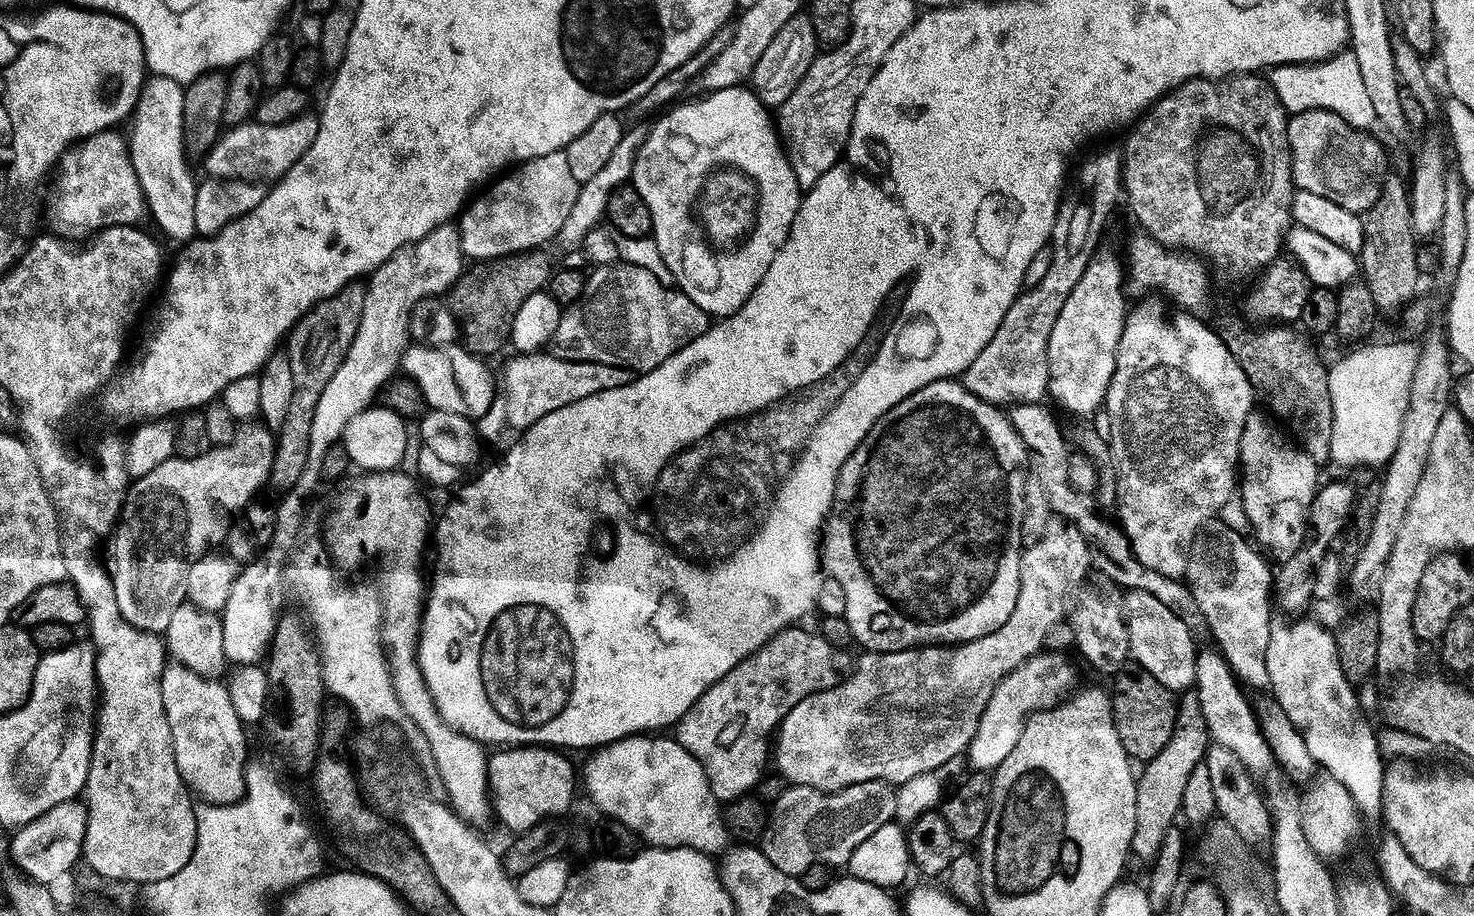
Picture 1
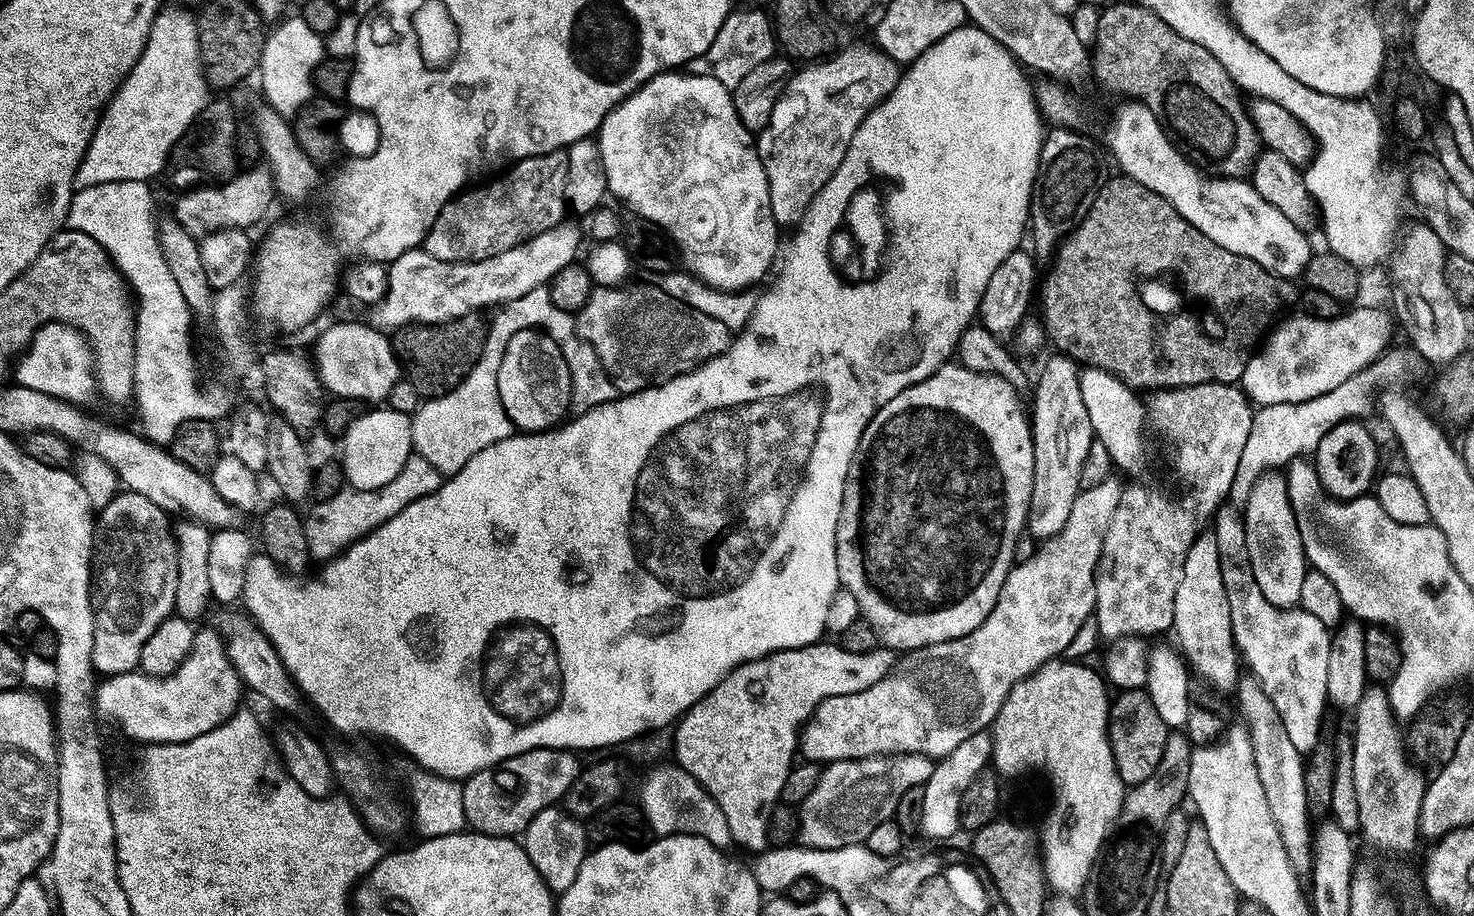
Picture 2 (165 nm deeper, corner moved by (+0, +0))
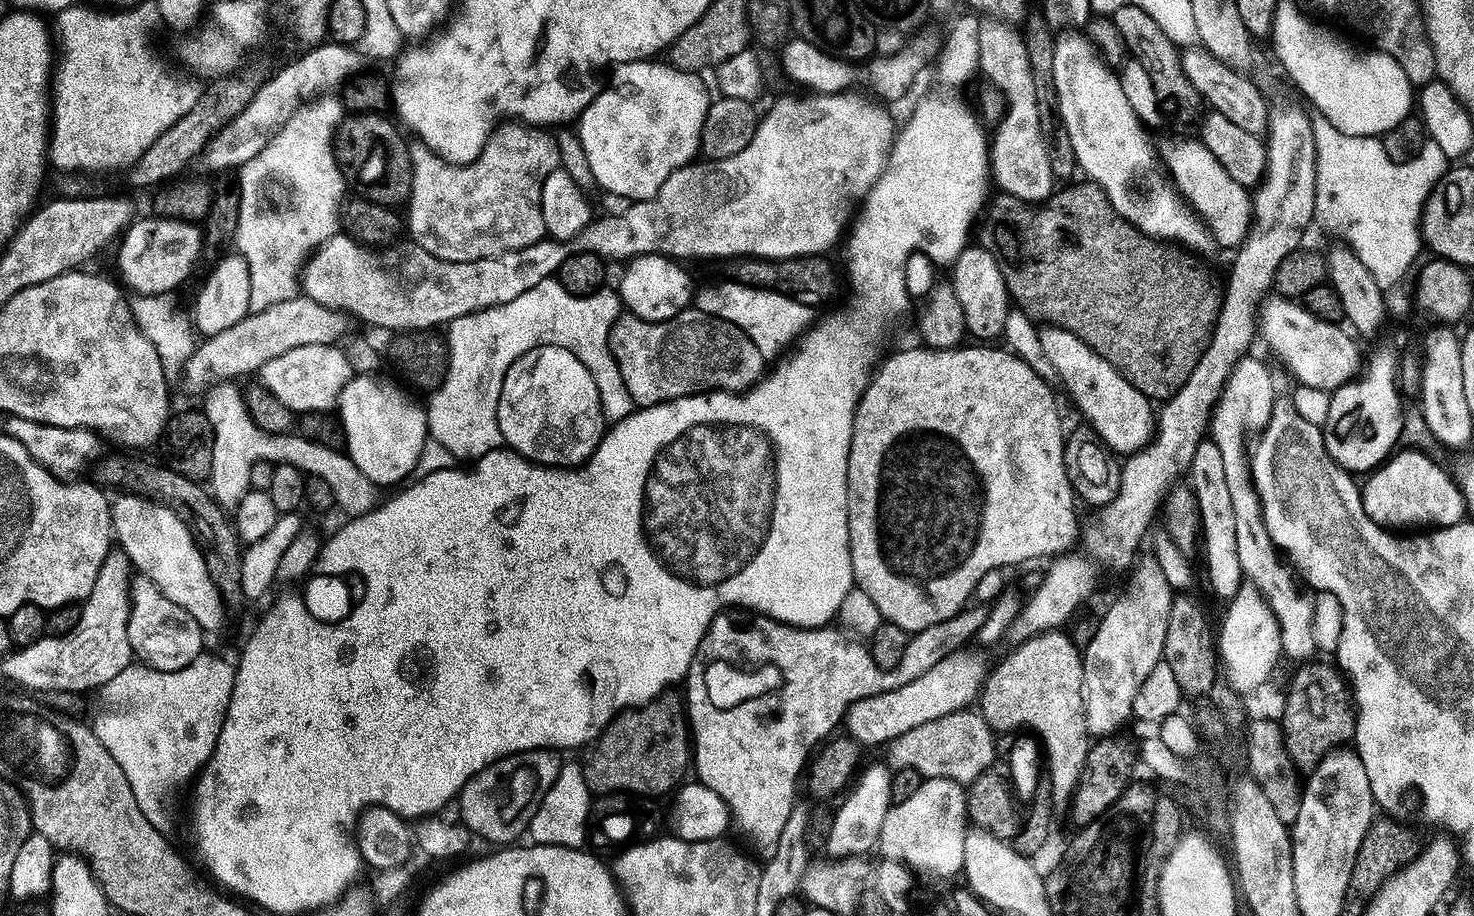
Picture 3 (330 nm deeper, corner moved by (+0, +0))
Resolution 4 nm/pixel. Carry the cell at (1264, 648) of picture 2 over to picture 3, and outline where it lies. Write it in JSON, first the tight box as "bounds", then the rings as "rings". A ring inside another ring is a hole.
{"bounds":[1190,438,1242,602],"rings":[[[1210,438],[1200,441],[1194,450],[1190,465],[1192,481],[1190,486],[1196,494],[1196,505],[1200,510],[1200,532],[1202,548],[1204,544],[1204,564],[1208,567],[1208,580],[1212,583],[1212,592],[1222,602],[1234,599],[1242,583],[1242,573],[1238,562],[1238,538],[1234,522],[1234,502],[1230,502],[1230,489],[1226,486],[1226,470],[1222,463],[1222,454]]]}

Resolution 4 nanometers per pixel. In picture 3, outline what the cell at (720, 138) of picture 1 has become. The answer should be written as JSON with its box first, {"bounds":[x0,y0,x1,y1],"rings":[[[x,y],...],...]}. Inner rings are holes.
{"bounds":[578,58,710,202],"rings":[[[649,58],[647,60],[632,60],[629,64],[618,64],[611,69],[610,75],[607,77],[607,86],[601,87],[600,91],[596,93],[595,98],[588,103],[584,111],[580,113],[578,117],[578,139],[582,150],[586,154],[586,162],[590,166],[592,171],[593,181],[597,185],[601,184],[600,188],[605,192],[613,192],[614,194],[625,195],[626,198],[633,202],[638,200],[648,200],[652,196],[658,194],[658,190],[662,186],[662,182],[669,180],[674,174],[679,173],[680,167],[683,164],[688,164],[695,158],[696,152],[701,151],[700,147],[700,135],[704,129],[704,123],[706,122],[706,114],[708,113],[708,105],[710,103],[710,95],[708,96],[708,88],[699,79],[701,78],[694,72],[683,72],[677,68],[673,68],[671,64],[667,62],[661,62],[661,64],[655,59]]]}

